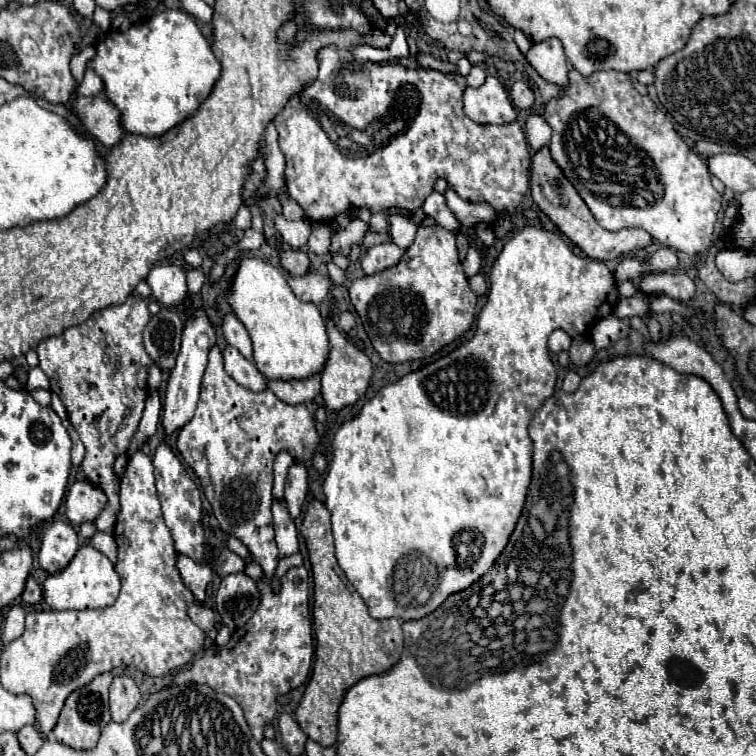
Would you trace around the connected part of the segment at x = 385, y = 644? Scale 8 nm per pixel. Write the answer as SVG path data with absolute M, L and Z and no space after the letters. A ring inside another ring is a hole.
M311 501L301 525L305 545L309 549L315 603L313 603L313 627L315 627L315 665L305 695L295 711L297 723L303 733L323 747L337 743L337 713L349 687L369 675L381 675L399 663L403 651L403 631L399 619L373 619L359 593L351 591L345 575L335 561L331 519L323 503Z

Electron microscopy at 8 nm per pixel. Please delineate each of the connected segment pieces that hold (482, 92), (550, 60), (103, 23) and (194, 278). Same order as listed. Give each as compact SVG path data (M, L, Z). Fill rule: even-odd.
M489 75L487 81L477 89L467 87L463 93L463 103L465 113L477 123L505 125L517 121L517 113L509 93L493 75Z
M551 37L539 43L533 43L529 53L525 55L531 67L547 81L557 83L559 87L567 85L567 73L569 73L569 63L563 53L563 45L559 39Z
M97 7L95 15L93 15L93 23L99 25L103 31L107 31L109 29L109 21L111 21L111 13L105 11L105 9L101 9L101 7Z
M201 269L187 271L187 285L189 285L189 293L191 295L199 295L203 283L205 283L205 273Z

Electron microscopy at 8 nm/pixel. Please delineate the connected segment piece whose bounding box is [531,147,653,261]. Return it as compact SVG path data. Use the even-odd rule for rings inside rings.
M547 147L537 151L535 157L533 157L533 163L531 163L531 195L533 195L535 203L539 205L539 209L559 227L559 231L563 235L567 235L591 259L611 261L615 257L635 253L637 249L649 247L653 243L651 235L647 231L643 231L643 229L621 229L617 233L603 229L597 223L597 219L591 215L591 211L585 205L585 201L579 197L579 193L565 179L561 169L555 165L555 161L551 159Z

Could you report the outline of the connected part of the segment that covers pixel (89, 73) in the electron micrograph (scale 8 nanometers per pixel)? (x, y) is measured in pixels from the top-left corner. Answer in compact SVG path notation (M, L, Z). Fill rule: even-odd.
M85 67L85 75L77 89L77 95L97 95L101 91L103 91L103 79L91 67Z

